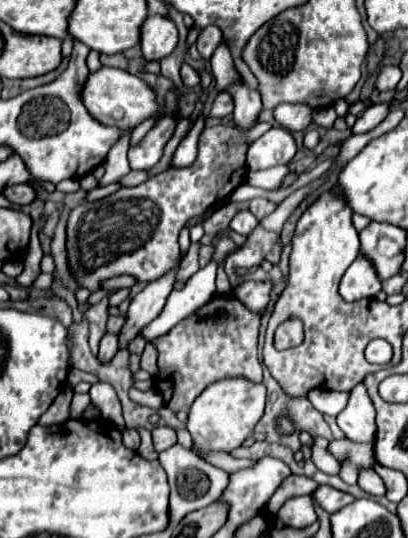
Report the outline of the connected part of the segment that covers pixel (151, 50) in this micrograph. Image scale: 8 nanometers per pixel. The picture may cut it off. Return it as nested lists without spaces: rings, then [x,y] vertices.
[[[147,16],[141,24],[141,52],[145,60],[161,60],[177,46],[177,28],[167,16]]]

